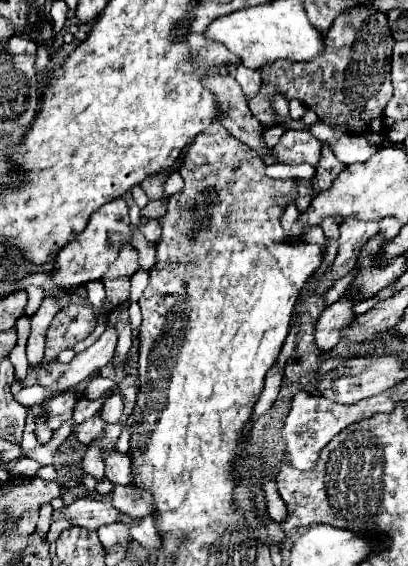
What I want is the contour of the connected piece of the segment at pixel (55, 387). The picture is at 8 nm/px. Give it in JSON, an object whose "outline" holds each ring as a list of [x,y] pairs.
{"outline":[[[109,324],[99,340],[81,354],[77,354],[69,364],[57,364],[55,360],[43,362],[37,370],[37,376],[39,384],[49,390],[47,398],[67,392],[71,386],[91,378],[95,372],[107,366],[107,362],[113,358],[117,336],[119,334],[115,330],[115,324]]]}

